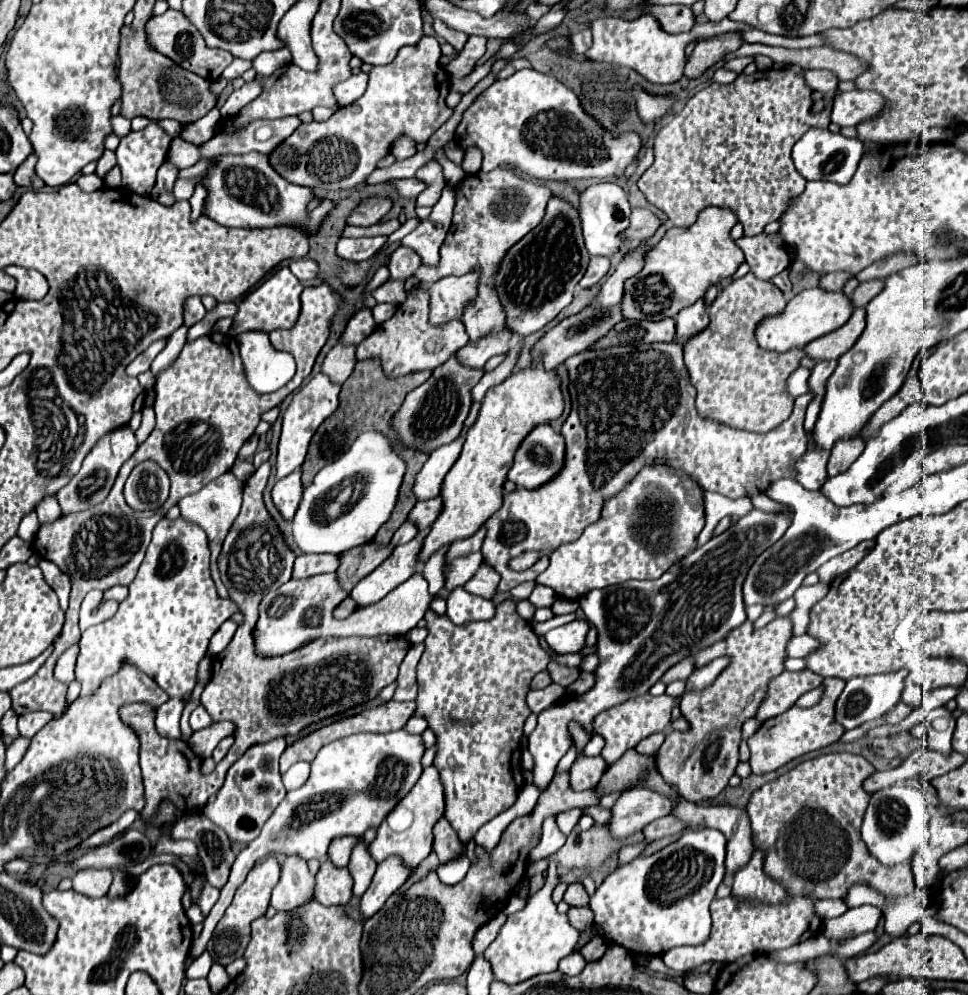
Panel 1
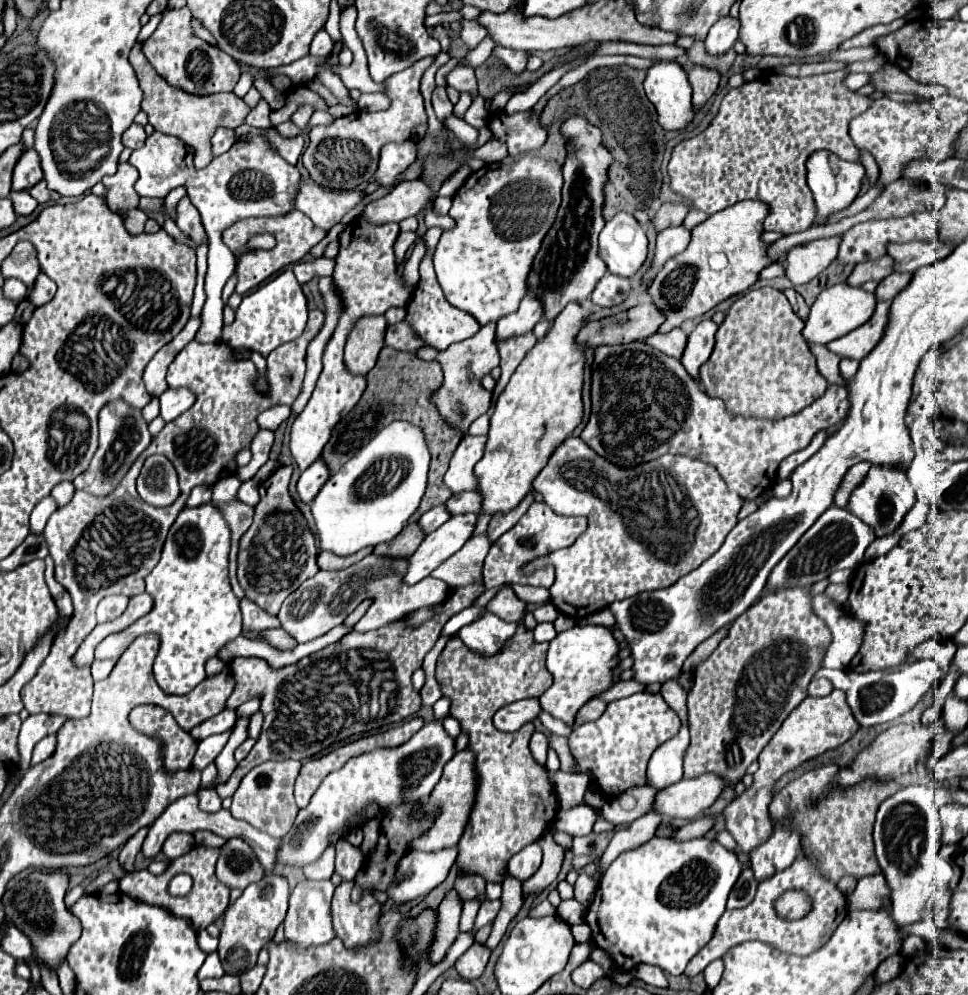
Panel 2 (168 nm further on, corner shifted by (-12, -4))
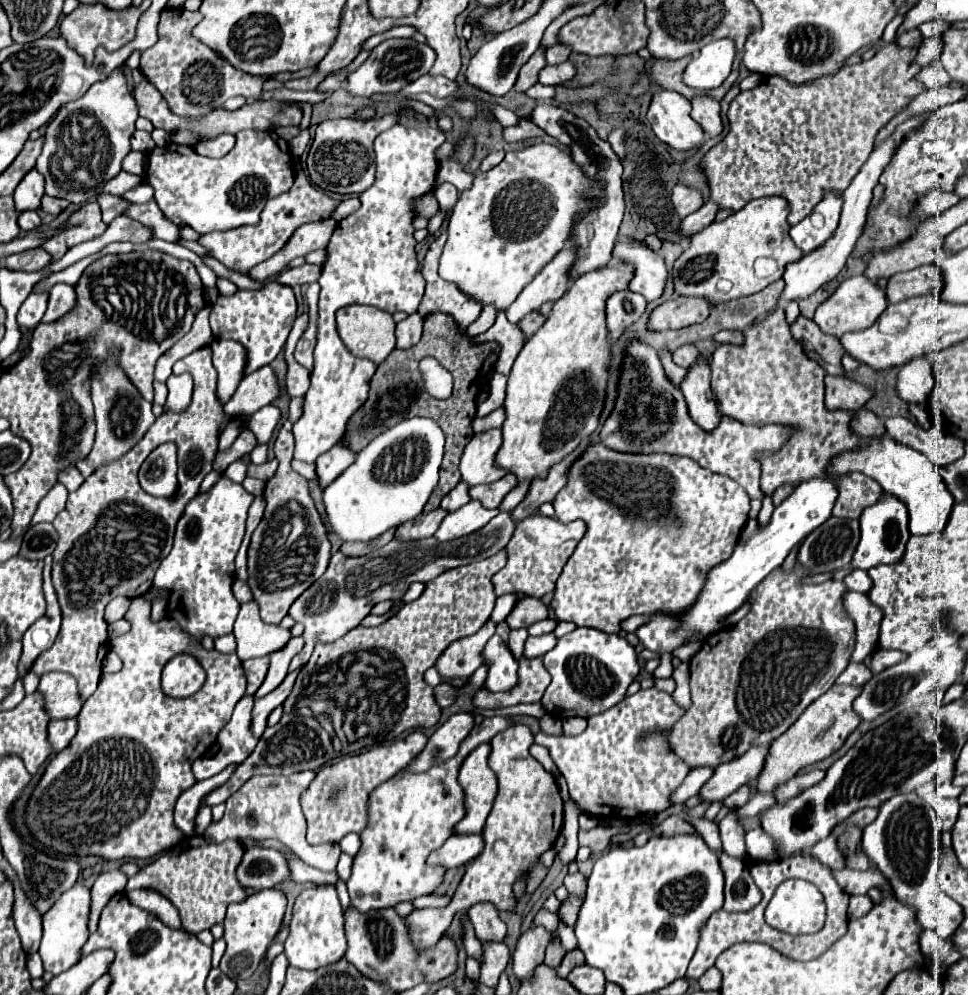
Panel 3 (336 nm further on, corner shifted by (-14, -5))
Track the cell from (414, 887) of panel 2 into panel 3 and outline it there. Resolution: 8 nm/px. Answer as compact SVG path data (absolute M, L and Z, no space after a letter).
M467 834L467 836L451 836L439 850L433 850L427 858L429 866L443 866L445 870L463 866L465 862L473 860L483 850L481 834Z

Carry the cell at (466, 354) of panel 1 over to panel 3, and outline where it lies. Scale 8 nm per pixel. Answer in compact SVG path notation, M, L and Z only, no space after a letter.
M565 246L535 278L531 284L527 284L527 290L519 294L515 300L515 306L509 306L507 320L519 322L523 316L535 312L545 302L557 302L569 288L567 270L571 268L571 262L575 258L575 250L571 246Z

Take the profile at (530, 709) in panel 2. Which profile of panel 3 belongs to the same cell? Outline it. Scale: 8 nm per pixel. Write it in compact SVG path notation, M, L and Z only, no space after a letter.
M513 716L485 718L463 740L459 754L443 766L433 766L425 774L405 772L375 788L369 796L369 822L361 832L361 850L353 862L353 874L347 880L351 906L359 912L389 908L403 900L413 900L431 894L443 880L443 868L425 864L431 850L439 848L453 832L453 826L463 818L463 788L457 782L457 772L463 758L483 742L489 742L503 728L513 726Z

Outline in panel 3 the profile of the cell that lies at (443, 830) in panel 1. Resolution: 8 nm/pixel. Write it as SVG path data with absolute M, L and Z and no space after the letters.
M477 902L475 906L471 906L469 920L473 922L475 934L481 942L501 942L505 938L505 924L501 922L495 906L491 906L489 902Z

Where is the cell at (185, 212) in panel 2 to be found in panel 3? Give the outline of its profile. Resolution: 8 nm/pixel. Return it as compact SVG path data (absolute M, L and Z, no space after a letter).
M297 172L295 184L291 186L291 190L281 194L279 198L273 198L267 202L267 206L261 212L259 224L235 228L231 232L203 234L203 236L199 236L199 244L203 248L207 248L229 270L249 272L251 266L271 258L277 250L281 250L297 226L301 226L305 222L319 222L323 218L331 218L337 206L339 206L337 198L333 198L333 196L325 194L323 190L319 190L317 186L313 186L303 172Z

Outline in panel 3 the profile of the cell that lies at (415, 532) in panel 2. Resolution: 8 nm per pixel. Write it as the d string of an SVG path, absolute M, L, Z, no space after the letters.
M437 508L429 514L419 514L419 518L405 522L403 526L399 526L399 530L395 532L395 540L423 540L429 538L437 532L441 520L447 516L445 510Z

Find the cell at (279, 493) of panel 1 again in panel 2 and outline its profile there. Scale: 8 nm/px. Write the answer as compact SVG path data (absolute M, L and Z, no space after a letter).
M317 459L307 471L301 473L299 477L299 483L297 483L297 491L299 491L299 497L305 501L305 503L311 503L313 497L321 491L321 487L325 485L325 481L329 479L329 467L325 465L323 459Z

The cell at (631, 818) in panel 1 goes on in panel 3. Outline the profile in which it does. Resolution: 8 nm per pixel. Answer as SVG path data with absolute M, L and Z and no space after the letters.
M751 748L741 758L735 758L727 764L721 764L715 768L711 780L703 784L703 790L699 790L701 802L715 802L727 798L731 792L735 792L739 786L755 780L763 768L767 756L767 748Z

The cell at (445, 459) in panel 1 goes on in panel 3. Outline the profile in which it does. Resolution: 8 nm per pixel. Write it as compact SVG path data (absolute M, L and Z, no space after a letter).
M501 428L475 434L461 454L459 462L461 480L467 482L469 486L477 486L477 484L491 484L503 478L507 472L495 468L493 464L499 446L501 446Z

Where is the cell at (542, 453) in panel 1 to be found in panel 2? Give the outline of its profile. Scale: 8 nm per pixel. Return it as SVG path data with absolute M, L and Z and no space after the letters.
M569 437L553 453L547 467L533 481L533 489L543 495L545 503L557 515L589 517L587 535L581 535L565 551L549 553L539 561L525 565L523 569L525 573L531 573L541 565L553 563L555 585L549 589L551 603L559 609L559 613L577 621L609 607L613 601L623 601L625 597L629 599L643 591L665 589L677 583L679 577L697 569L723 545L727 533L735 527L737 513L743 505L743 499L727 489L717 469L703 461L683 455L663 455L655 461L635 467L619 467L597 455L585 441L581 441L581 437Z

